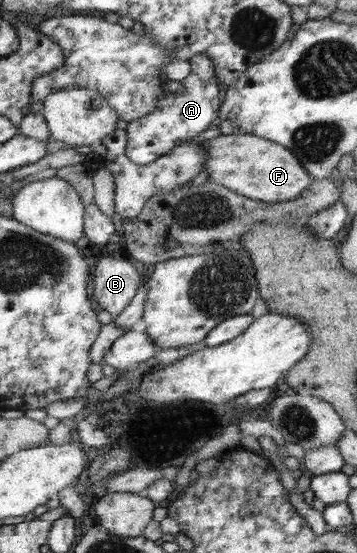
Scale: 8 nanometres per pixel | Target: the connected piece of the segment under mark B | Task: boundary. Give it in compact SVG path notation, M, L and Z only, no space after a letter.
M118 253L115 255L106 255L100 257L94 271L92 271L92 286L94 299L100 304L100 310L109 312L113 319L117 319L124 309L135 299L140 287L144 285L142 275L138 269L131 263L131 258L126 254Z

